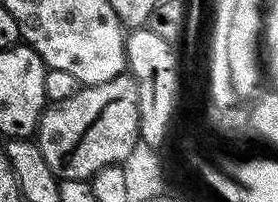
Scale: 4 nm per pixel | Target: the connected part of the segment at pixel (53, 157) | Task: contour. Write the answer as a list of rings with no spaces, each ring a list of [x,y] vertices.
[[[122,73],[104,84],[82,86],[68,100],[50,102],[38,121],[36,141],[59,180],[89,180],[100,168],[125,163],[140,141],[137,82]]]

